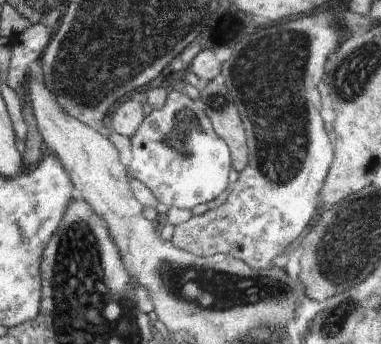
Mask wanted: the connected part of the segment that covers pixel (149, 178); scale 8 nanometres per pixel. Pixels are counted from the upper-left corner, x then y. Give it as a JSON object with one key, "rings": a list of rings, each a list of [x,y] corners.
{"rings":[[[169,90],[165,105],[160,109],[153,109],[150,115],[145,116],[139,130],[130,137],[133,157],[128,166],[129,176],[146,184],[157,200],[168,208],[175,206],[190,210],[198,204],[218,198],[229,188],[231,152],[226,142],[216,134],[203,107],[200,99],[193,100],[186,94]]]}

